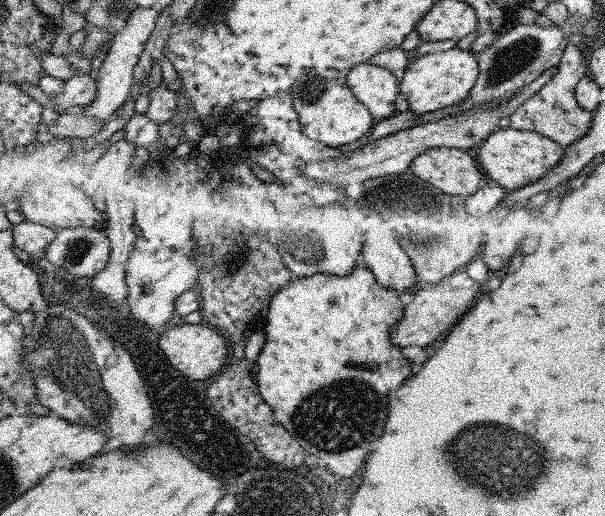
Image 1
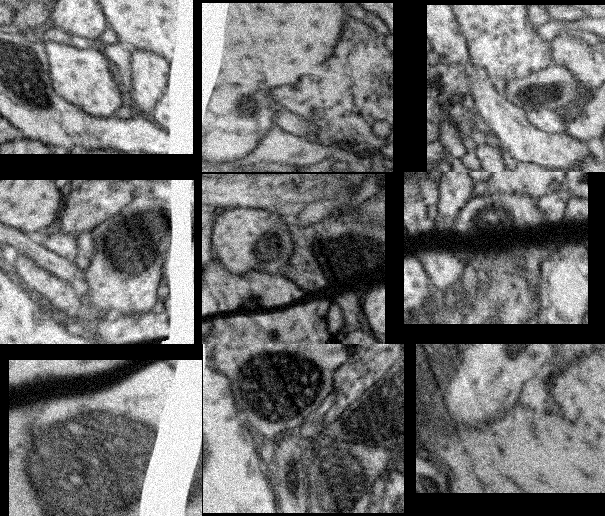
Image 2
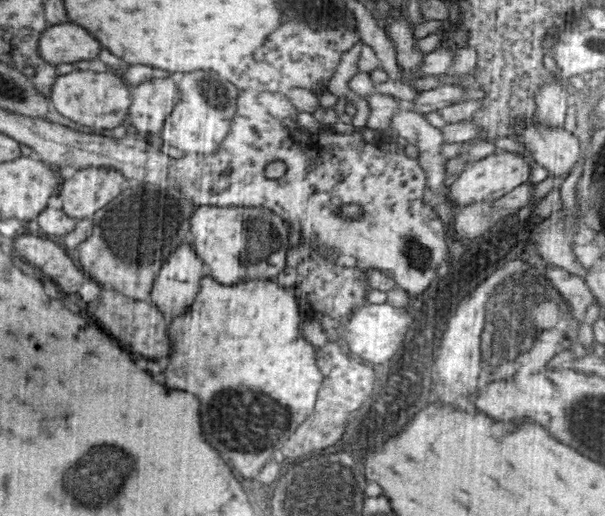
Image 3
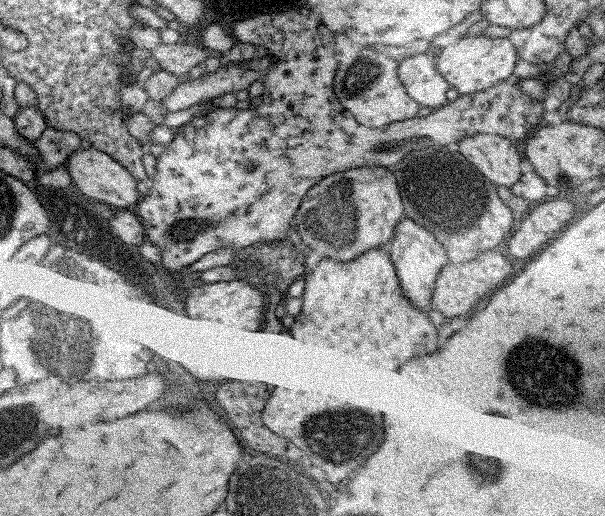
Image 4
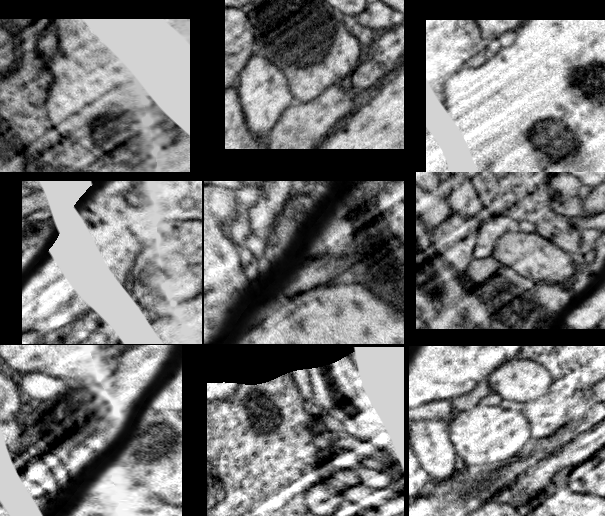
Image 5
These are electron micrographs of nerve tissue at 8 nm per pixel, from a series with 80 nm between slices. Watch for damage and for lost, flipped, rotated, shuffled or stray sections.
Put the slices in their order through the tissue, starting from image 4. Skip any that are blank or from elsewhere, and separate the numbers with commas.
4, 5, 3, 1, 2

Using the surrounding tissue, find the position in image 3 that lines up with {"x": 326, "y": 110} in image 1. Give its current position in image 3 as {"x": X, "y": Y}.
{"x": 206, "y": 112}

